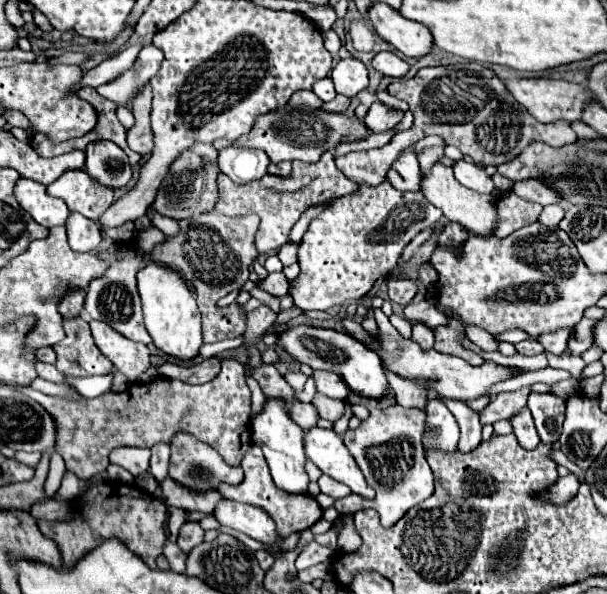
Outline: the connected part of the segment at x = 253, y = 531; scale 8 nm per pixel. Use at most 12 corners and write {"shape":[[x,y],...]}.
{"shape":[[221,499],[213,517],[281,551],[275,523],[261,507]]}

